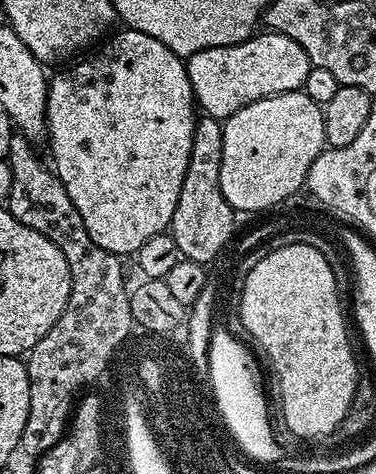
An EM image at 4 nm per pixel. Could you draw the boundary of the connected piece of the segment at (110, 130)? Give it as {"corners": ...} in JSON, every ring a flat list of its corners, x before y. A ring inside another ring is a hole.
{"corners":[[130,30,122,31,116,31,98,49,100,52,96,56,91,56,88,60,73,65,68,72,59,72,56,76,50,77,47,85,46,139,51,140,52,161,50,160,50,163,53,165,53,171,65,186,73,206,77,206,77,214,81,214,81,222,85,222,85,230,89,230,89,238,93,238,93,242,97,242,97,246,101,246,101,250,109,250,120,258,127,258,130,252,131,255,138,253,141,245,149,242,149,238,153,238,153,234,161,234,171,227,173,210,177,210,177,198,181,198,181,182,185,182,185,170,189,170,189,154,193,150,197,105,184,57,173,54,173,50,169,50,169,46,161,46,161,42,157,42,157,38,149,38,149,34]]}

